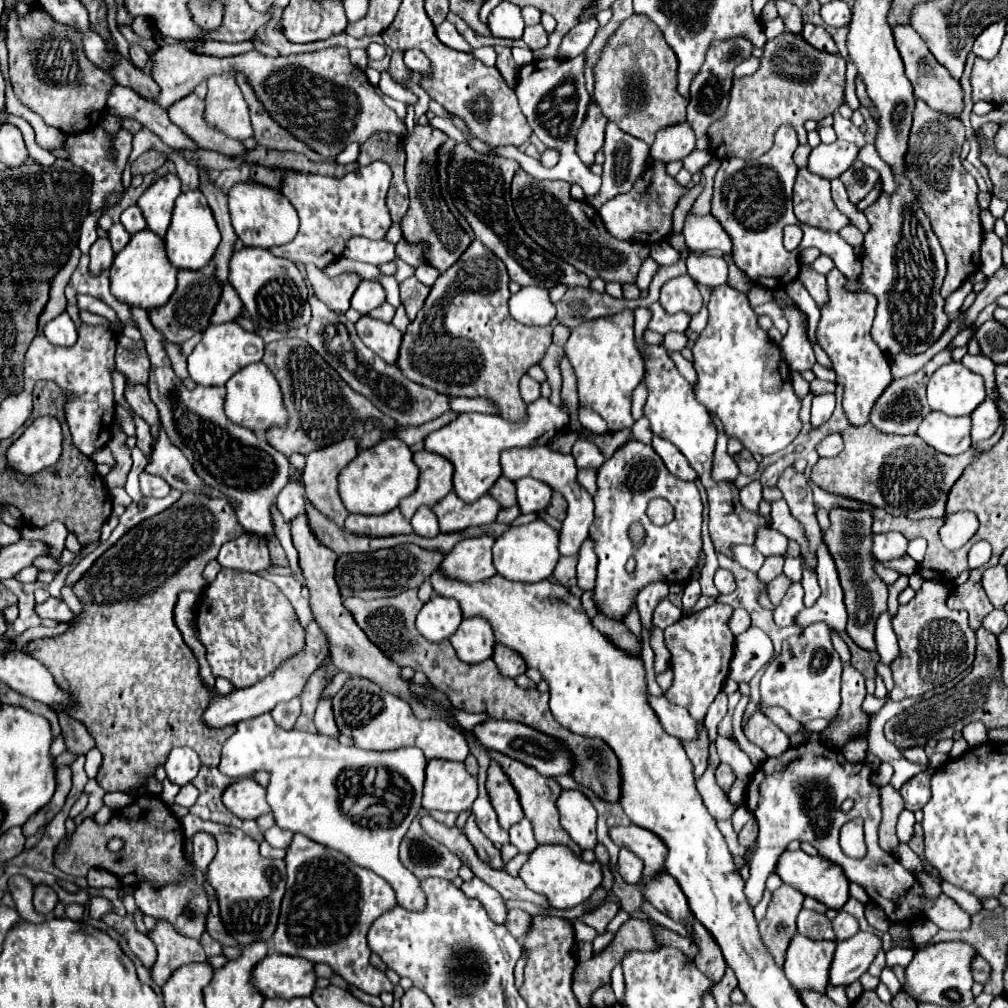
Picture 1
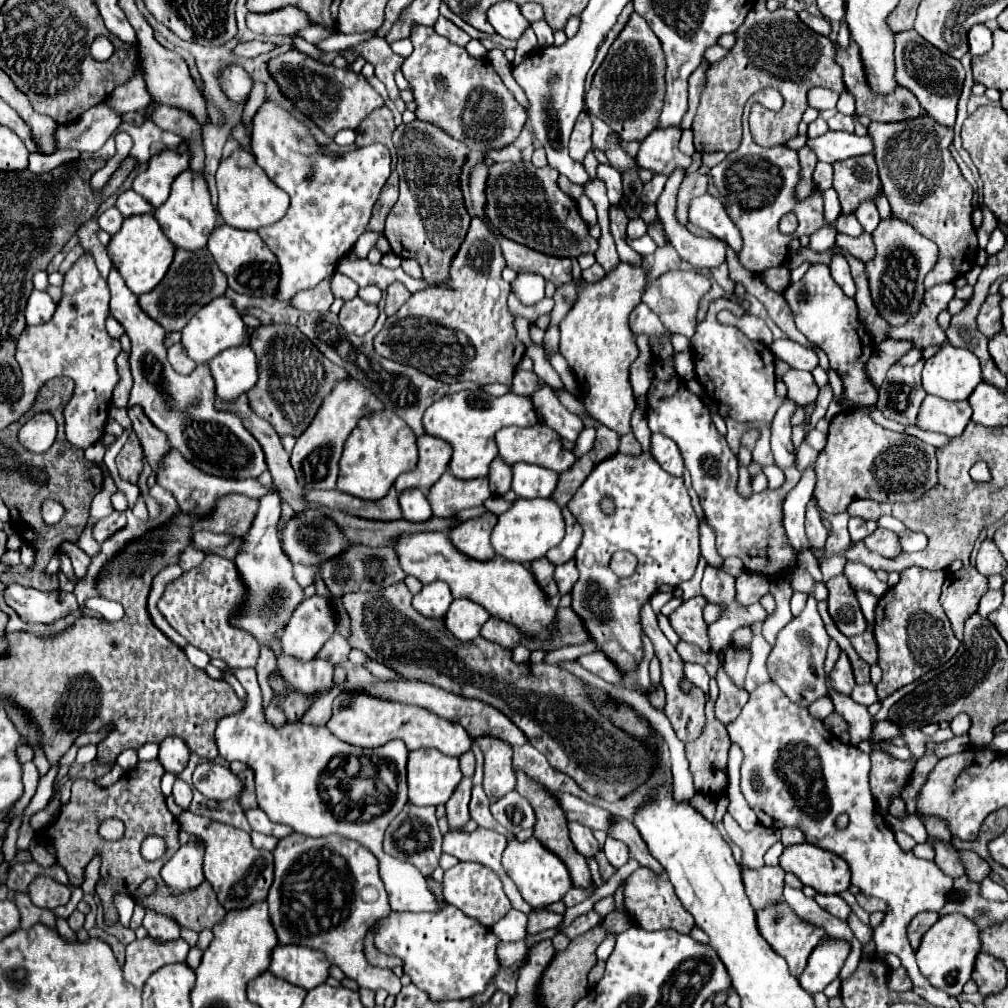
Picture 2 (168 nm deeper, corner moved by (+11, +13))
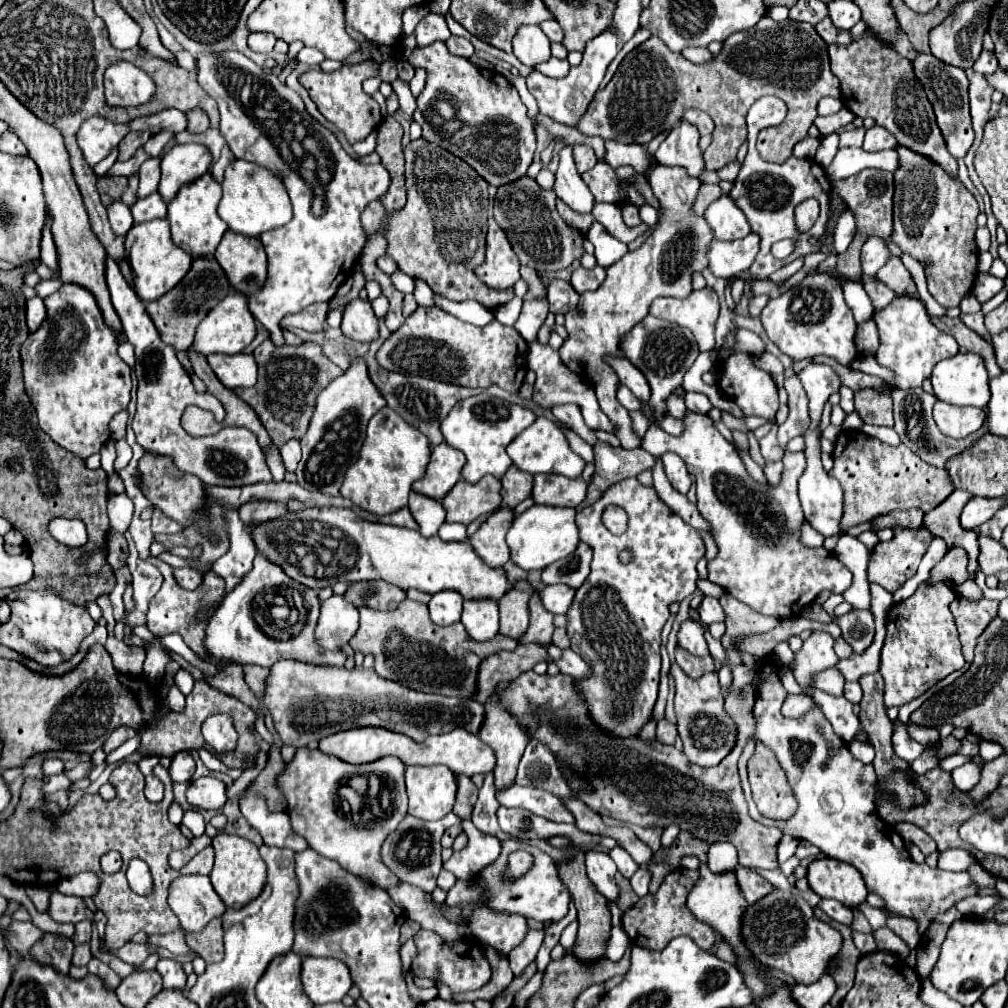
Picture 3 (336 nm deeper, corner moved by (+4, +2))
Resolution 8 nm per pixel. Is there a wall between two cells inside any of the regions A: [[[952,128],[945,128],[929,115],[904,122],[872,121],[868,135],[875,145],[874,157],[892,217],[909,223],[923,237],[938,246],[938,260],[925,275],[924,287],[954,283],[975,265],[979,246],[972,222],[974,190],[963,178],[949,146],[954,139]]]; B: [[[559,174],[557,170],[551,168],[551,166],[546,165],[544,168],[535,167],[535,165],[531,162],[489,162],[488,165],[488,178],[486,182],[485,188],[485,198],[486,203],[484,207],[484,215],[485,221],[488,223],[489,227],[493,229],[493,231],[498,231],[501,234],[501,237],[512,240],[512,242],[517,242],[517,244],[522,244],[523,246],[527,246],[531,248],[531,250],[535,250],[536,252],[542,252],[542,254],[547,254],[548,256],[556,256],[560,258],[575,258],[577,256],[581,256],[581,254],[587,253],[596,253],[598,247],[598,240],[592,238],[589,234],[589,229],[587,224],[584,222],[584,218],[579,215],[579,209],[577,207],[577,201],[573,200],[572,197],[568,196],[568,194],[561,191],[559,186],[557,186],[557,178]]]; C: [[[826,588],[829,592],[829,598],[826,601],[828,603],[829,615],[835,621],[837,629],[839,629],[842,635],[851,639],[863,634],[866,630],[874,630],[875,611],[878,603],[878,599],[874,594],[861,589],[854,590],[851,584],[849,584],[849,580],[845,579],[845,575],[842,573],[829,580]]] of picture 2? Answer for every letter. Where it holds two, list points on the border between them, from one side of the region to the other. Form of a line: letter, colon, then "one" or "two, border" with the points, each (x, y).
A: one
B: one
C: two, border (855, 590), (855, 597), (864, 616), (866, 629)

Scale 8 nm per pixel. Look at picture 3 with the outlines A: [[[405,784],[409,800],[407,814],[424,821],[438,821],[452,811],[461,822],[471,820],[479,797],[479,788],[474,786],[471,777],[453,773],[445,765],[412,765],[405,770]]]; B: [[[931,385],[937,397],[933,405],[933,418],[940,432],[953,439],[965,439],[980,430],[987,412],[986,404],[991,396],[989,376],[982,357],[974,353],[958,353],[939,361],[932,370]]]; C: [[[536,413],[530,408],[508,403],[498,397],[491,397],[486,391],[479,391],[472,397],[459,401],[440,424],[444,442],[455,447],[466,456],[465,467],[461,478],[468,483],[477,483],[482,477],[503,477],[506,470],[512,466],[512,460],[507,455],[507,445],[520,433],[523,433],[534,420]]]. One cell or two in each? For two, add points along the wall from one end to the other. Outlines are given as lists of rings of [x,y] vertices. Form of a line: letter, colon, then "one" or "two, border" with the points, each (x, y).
A: two, border (457, 774), (458, 787), (452, 810)
B: two, border (937, 400), (939, 399), (958, 406), (969, 405), (984, 408)
C: one

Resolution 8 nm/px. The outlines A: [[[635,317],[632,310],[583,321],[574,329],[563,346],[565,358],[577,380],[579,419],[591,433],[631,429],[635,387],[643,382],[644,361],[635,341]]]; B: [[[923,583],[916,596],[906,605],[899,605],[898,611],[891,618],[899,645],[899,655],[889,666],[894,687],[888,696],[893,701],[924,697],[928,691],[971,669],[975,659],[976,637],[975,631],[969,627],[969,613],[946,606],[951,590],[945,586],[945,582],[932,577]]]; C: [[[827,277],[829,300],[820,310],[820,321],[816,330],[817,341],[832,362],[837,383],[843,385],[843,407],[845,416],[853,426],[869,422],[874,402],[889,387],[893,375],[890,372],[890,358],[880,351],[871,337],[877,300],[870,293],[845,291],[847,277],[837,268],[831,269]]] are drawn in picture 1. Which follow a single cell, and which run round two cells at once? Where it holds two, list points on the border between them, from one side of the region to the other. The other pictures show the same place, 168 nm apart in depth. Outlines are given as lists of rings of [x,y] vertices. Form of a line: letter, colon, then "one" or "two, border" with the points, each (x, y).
A: two, border (579, 406), (581, 405), (593, 410), (605, 422), (608, 431)
B: one
C: one

